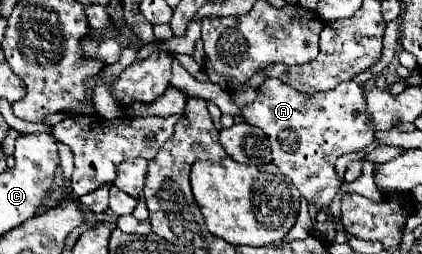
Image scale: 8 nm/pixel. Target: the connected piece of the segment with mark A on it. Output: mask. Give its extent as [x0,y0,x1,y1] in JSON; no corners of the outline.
[243,78,375,210]

